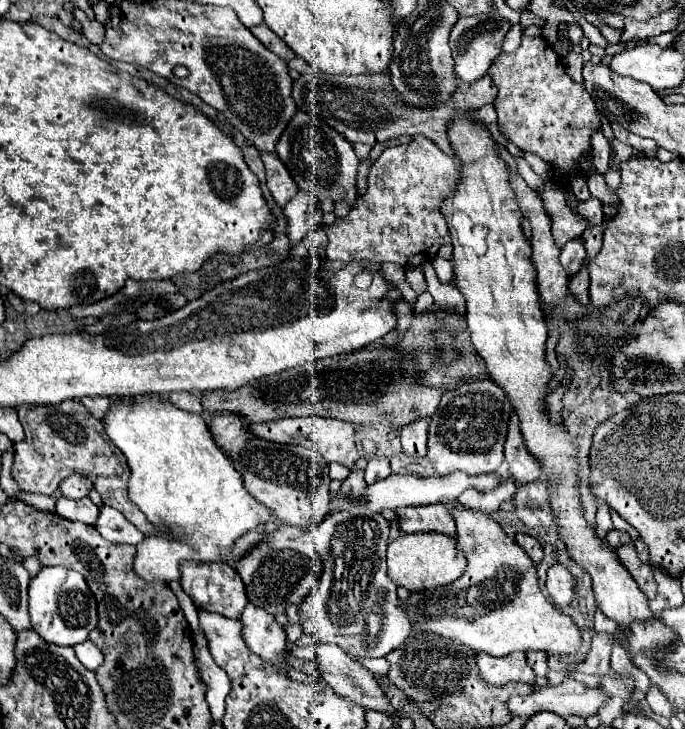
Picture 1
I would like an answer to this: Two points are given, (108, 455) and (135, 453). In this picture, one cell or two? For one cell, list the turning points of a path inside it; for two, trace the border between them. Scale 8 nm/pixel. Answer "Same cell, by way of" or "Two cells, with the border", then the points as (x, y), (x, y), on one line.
Two cells, with the border (101, 421), (107, 436), (109, 436), (127, 459), (127, 464), (130, 468), (128, 479), (129, 500), (140, 508)

